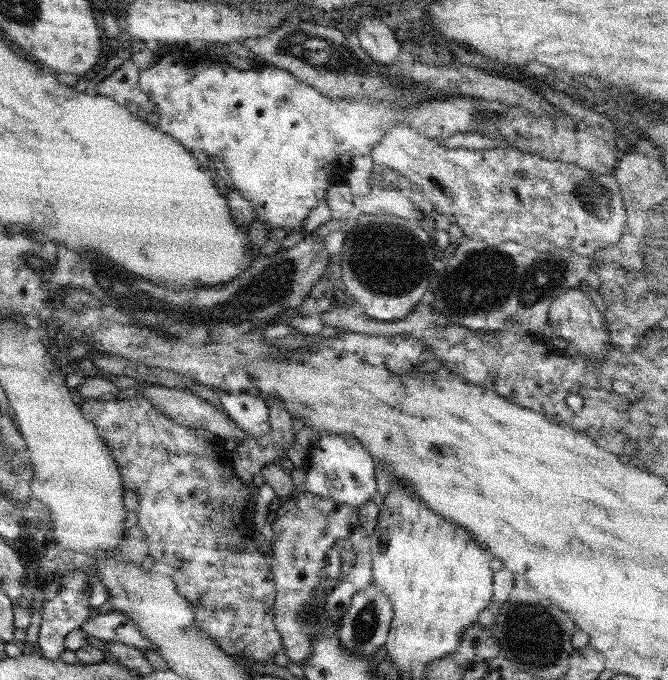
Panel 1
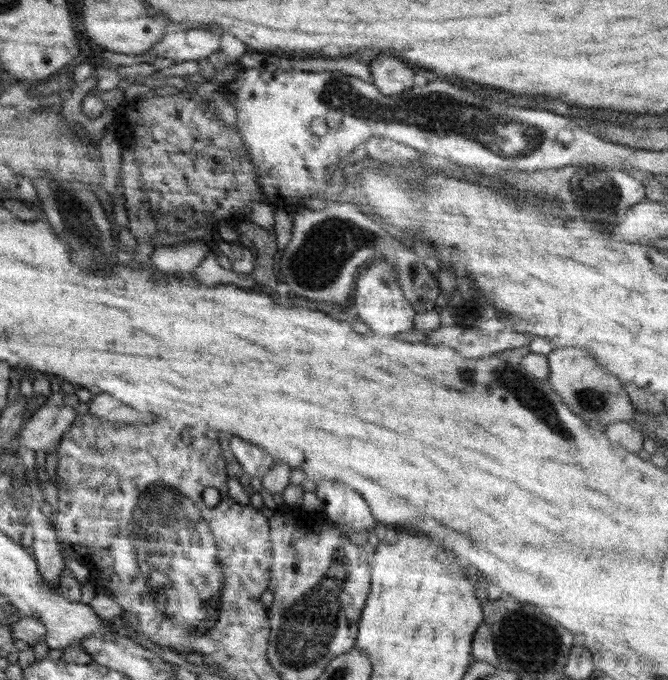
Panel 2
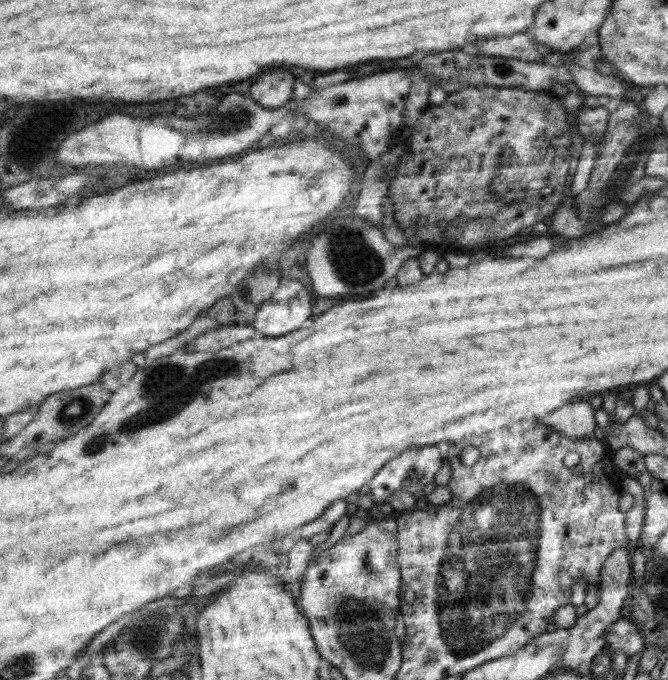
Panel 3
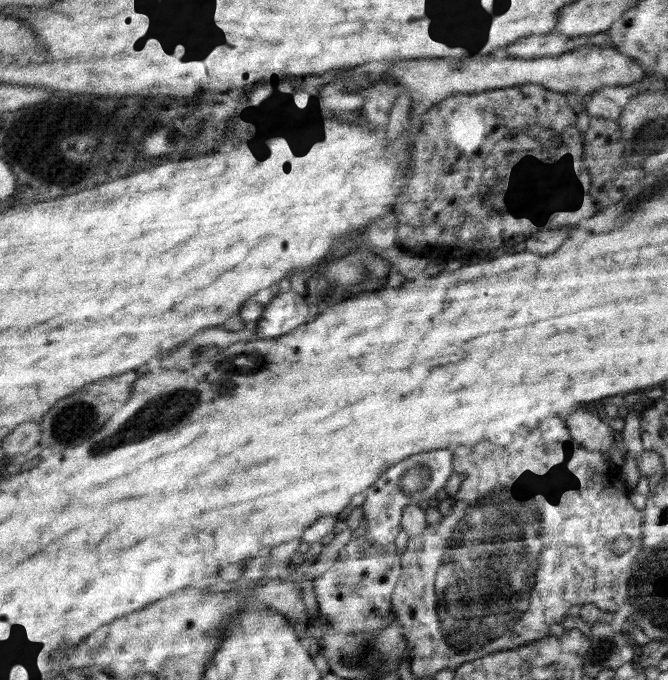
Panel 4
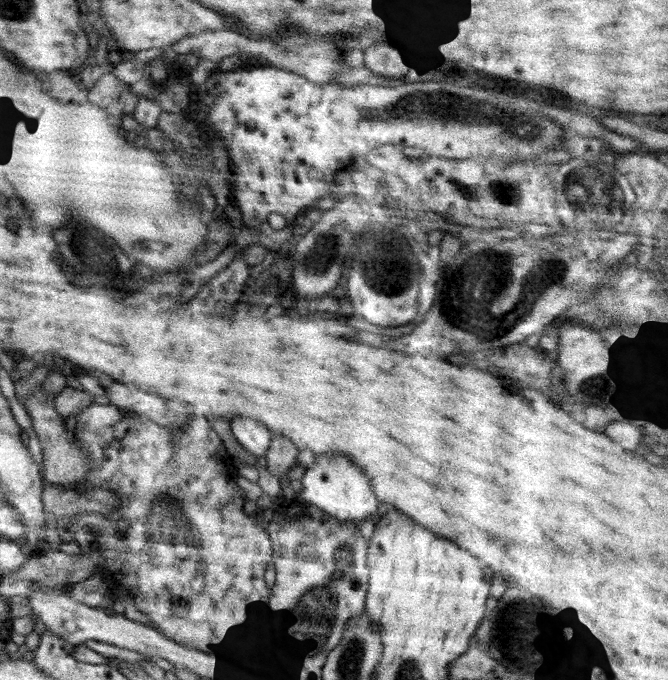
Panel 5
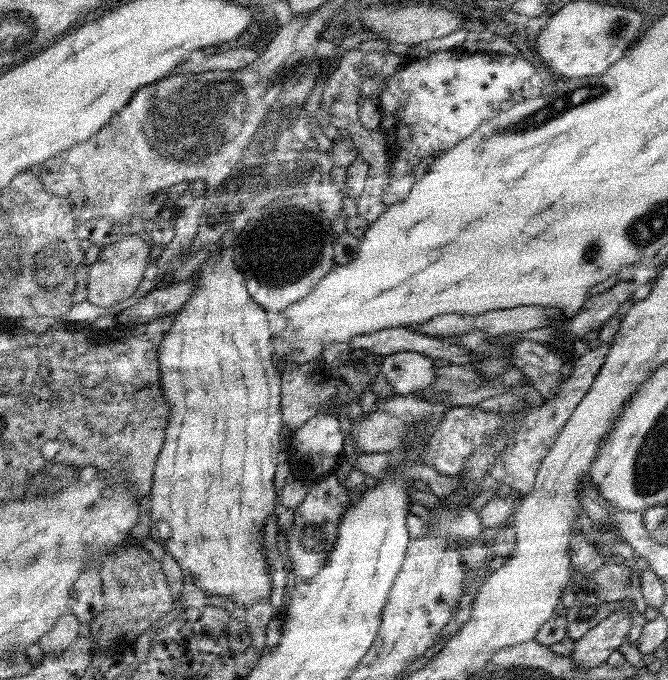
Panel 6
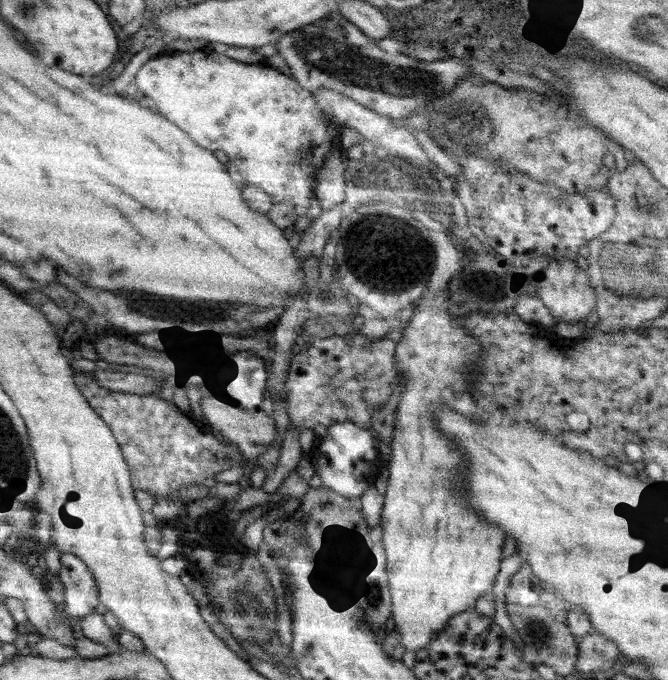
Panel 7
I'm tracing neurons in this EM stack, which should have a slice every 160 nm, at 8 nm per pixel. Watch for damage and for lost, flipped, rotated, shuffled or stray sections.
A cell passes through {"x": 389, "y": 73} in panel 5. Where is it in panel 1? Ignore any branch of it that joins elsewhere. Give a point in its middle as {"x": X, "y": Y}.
{"x": 375, "y": 37}

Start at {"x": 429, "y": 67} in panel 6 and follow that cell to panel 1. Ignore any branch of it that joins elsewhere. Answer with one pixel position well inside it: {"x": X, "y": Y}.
{"x": 284, "y": 144}

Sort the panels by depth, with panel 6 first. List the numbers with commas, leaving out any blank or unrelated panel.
6, 7, 1, 5, 2, 3, 4

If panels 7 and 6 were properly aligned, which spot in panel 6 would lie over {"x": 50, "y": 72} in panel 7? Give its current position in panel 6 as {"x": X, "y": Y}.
{"x": 617, "y": 72}

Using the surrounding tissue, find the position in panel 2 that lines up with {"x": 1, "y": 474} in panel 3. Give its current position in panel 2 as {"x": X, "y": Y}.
{"x": 666, "y": 474}

